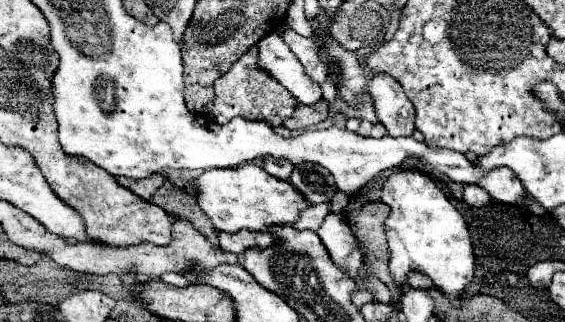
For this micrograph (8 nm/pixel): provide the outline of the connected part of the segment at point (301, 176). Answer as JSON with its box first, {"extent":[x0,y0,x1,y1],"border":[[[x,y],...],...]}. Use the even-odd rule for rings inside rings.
{"extent":[290,164,336,206],"border":[[[312,164],[312,168],[308,166],[308,172],[306,172],[306,168],[302,170],[300,166],[296,166],[290,180],[296,186],[296,190],[308,198],[308,204],[312,204],[312,206],[320,204],[320,202],[328,202],[336,194],[334,178],[322,166]]]}

